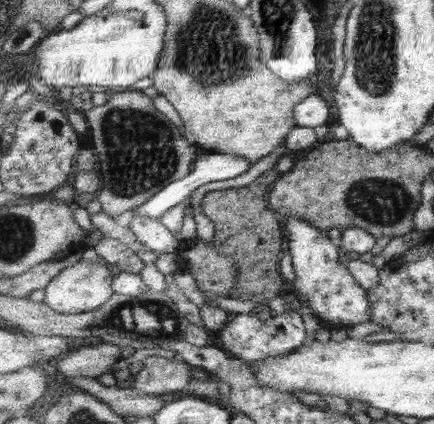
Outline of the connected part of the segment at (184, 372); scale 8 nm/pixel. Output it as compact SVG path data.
M152 355L143 359L145 369L137 374L134 387L152 396L187 391L192 379L189 363L177 355L171 359Z

